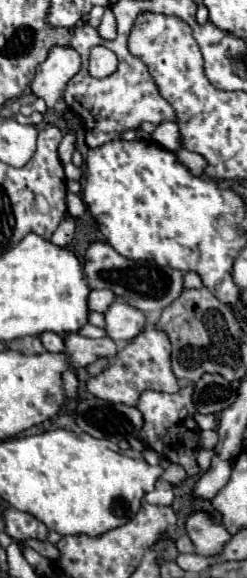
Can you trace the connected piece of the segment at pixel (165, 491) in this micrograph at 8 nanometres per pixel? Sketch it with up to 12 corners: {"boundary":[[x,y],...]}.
{"boundary":[[164,480],[144,496],[148,504],[170,506],[174,500],[172,484]]}

